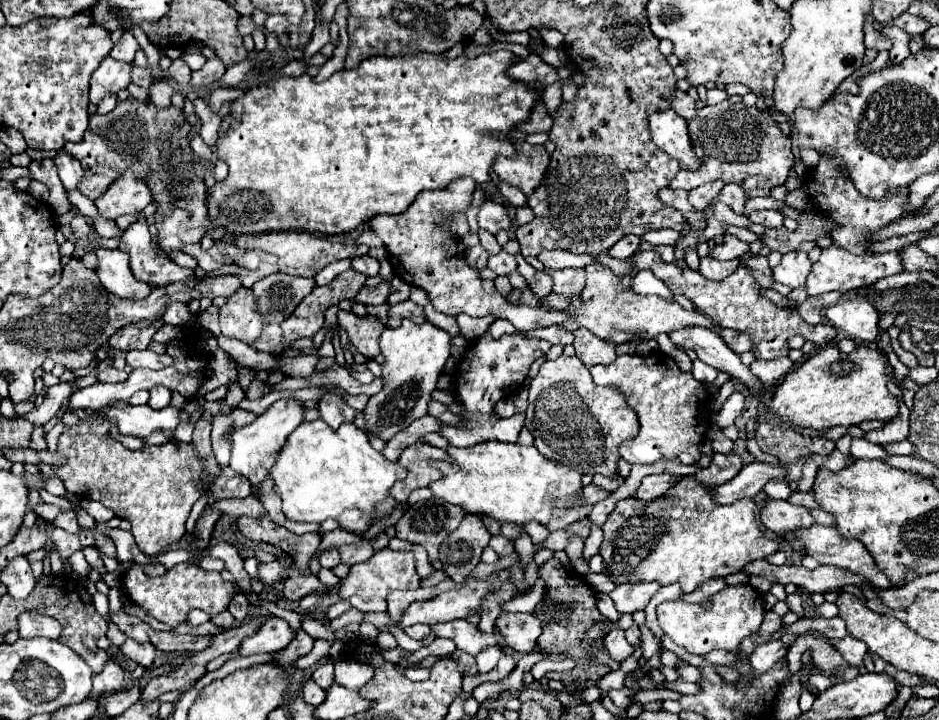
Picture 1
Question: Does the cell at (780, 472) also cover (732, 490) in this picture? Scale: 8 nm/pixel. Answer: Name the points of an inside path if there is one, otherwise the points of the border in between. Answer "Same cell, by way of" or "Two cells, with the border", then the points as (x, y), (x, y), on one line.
Same cell, by way of (740, 483)

